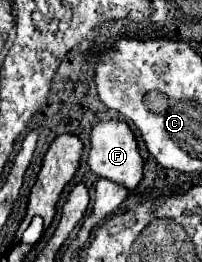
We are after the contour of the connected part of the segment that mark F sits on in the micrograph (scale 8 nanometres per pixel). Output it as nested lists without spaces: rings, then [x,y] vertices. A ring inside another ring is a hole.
[[[120,120],[100,122],[98,126],[94,126],[90,142],[92,142],[92,146],[90,146],[90,154],[88,154],[88,166],[92,168],[92,172],[98,174],[100,178],[108,178],[108,180],[128,188],[130,192],[136,190],[136,186],[142,182],[144,162],[142,162],[142,156],[138,150],[136,136],[130,130],[130,126]]]

